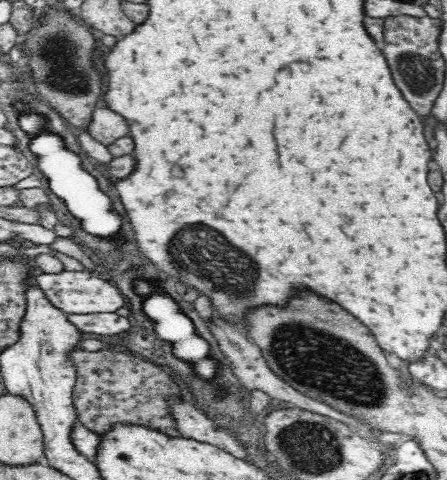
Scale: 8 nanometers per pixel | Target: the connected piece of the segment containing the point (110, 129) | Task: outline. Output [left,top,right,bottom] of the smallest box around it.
[86,108,128,146]

